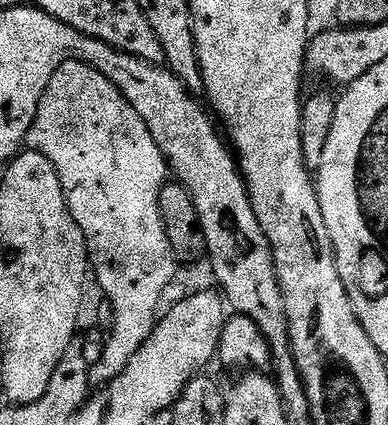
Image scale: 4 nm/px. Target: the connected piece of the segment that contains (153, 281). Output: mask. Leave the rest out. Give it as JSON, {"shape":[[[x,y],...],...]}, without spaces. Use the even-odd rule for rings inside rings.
{"shape":[[[79,58],[65,61],[53,74],[25,144],[30,151],[45,154],[45,158],[53,162],[69,214],[73,214],[73,222],[77,222],[87,236],[87,255],[94,283],[95,280],[99,283],[102,295],[113,306],[115,321],[106,337],[101,359],[89,365],[87,370],[88,385],[98,390],[116,380],[129,366],[133,354],[145,346],[161,316],[159,303],[163,300],[163,291],[175,276],[177,261],[169,246],[159,209],[159,195],[169,180],[167,159],[161,154],[157,142],[153,142],[149,126],[141,122],[141,114],[133,110],[121,90],[117,90],[105,74]]]}

